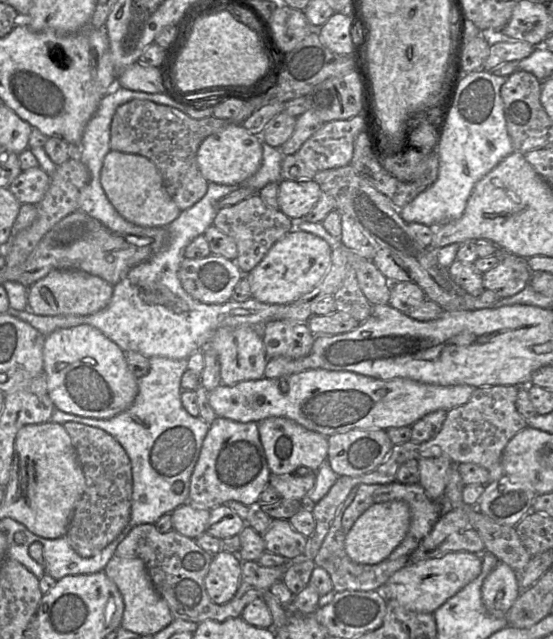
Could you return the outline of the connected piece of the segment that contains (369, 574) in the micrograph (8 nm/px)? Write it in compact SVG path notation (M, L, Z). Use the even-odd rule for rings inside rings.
M354 487L349 493L344 503L340 506L331 527L316 555L314 562L316 566L324 568L330 575L333 582L333 590L342 592L346 590L352 591L380 591L388 579L401 568L409 565L409 556L402 556L395 560L386 559L378 564L360 564L350 559L345 550L346 534L342 527L342 517L345 510L353 502L357 492Z

